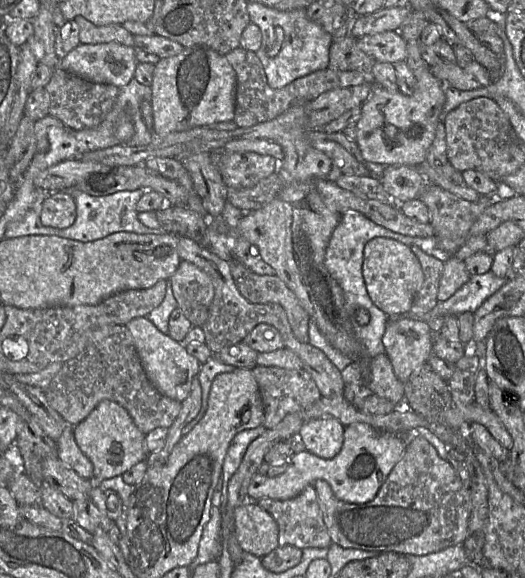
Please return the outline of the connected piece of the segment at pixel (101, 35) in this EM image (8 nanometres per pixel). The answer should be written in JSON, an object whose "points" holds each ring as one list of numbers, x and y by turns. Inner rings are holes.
{"points":[[76,16,73,20,79,27,79,41,82,44,117,42,134,47,134,35,120,24,97,26,83,16]]}

